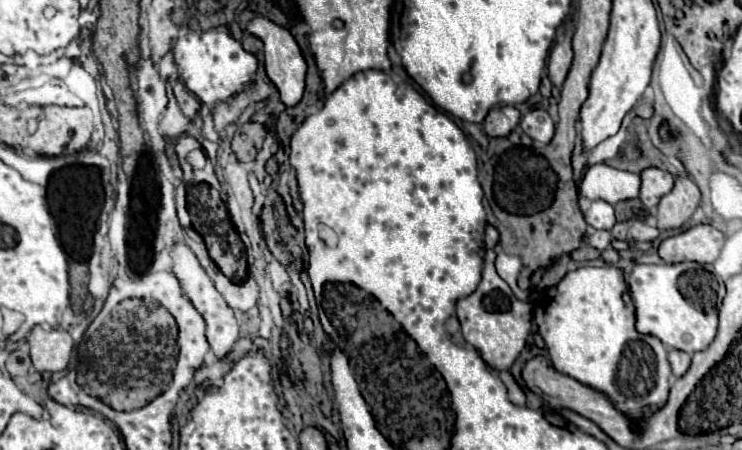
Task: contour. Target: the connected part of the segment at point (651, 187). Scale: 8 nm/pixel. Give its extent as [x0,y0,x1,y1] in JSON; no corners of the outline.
[640,168,674,210]

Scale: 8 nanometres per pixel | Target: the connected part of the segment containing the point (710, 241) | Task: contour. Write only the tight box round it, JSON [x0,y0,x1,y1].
[658,224,724,264]

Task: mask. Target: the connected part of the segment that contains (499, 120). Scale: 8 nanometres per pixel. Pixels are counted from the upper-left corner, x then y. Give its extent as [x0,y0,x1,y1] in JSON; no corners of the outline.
[484,106,520,138]

